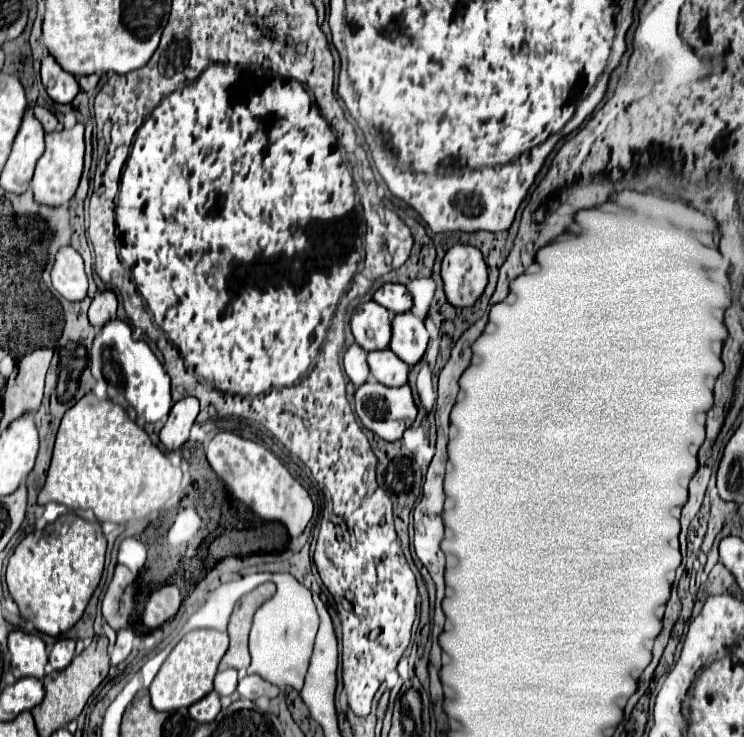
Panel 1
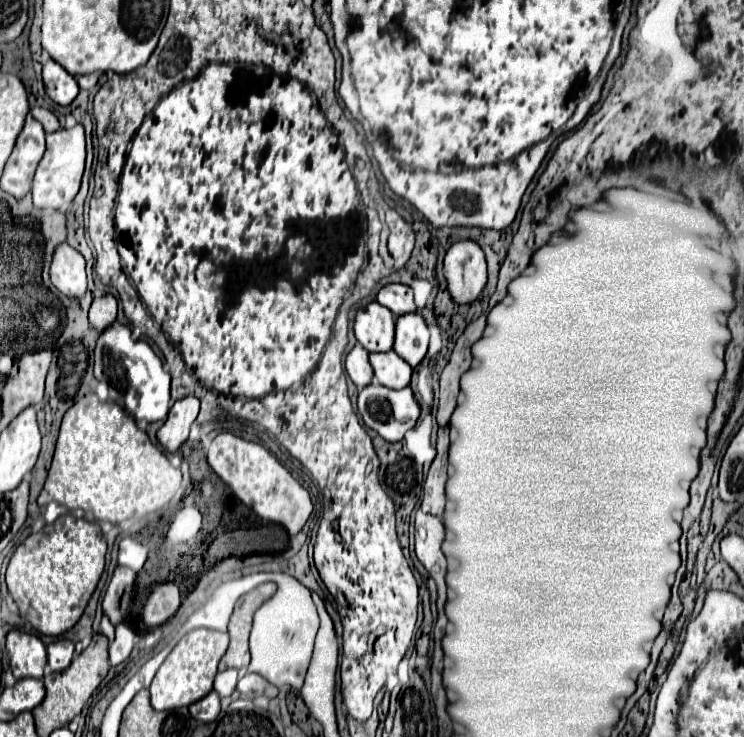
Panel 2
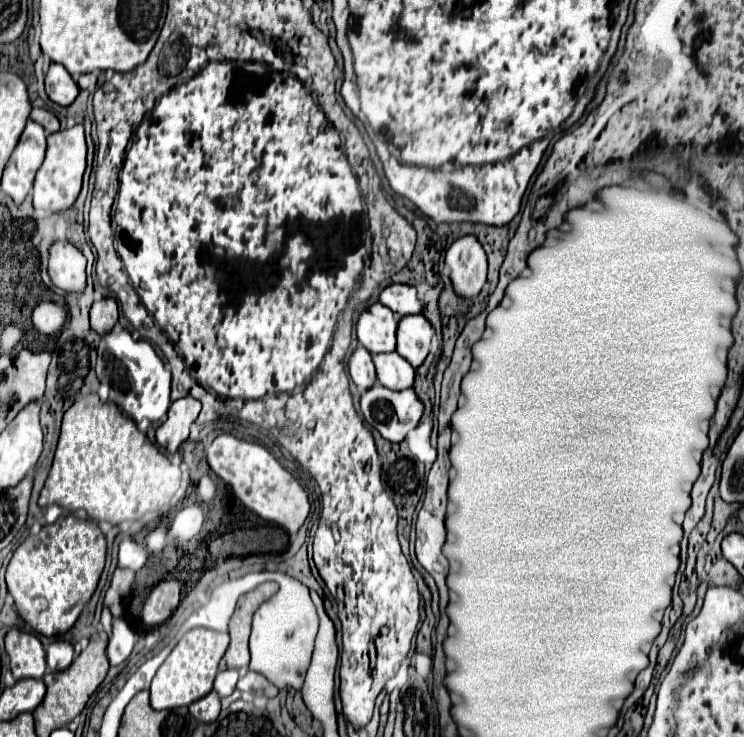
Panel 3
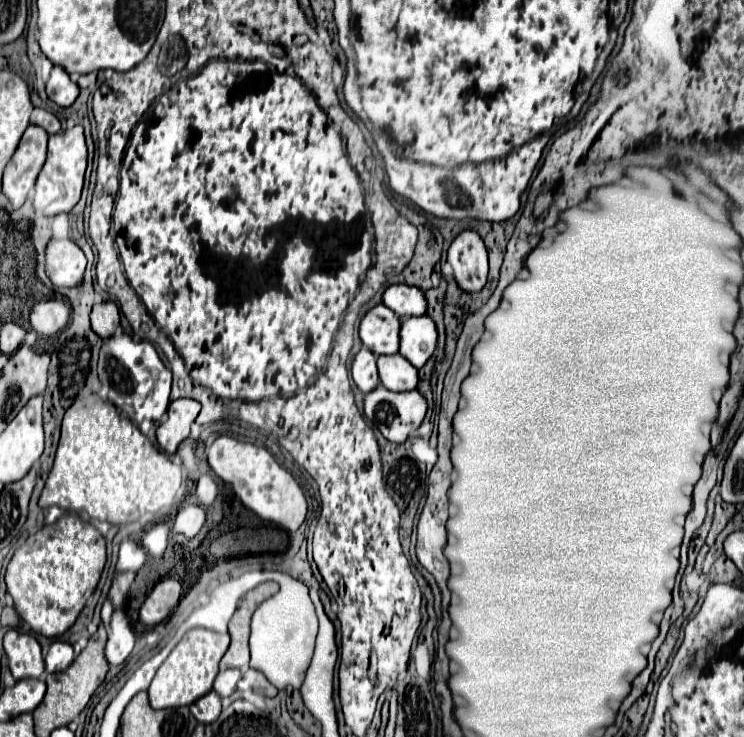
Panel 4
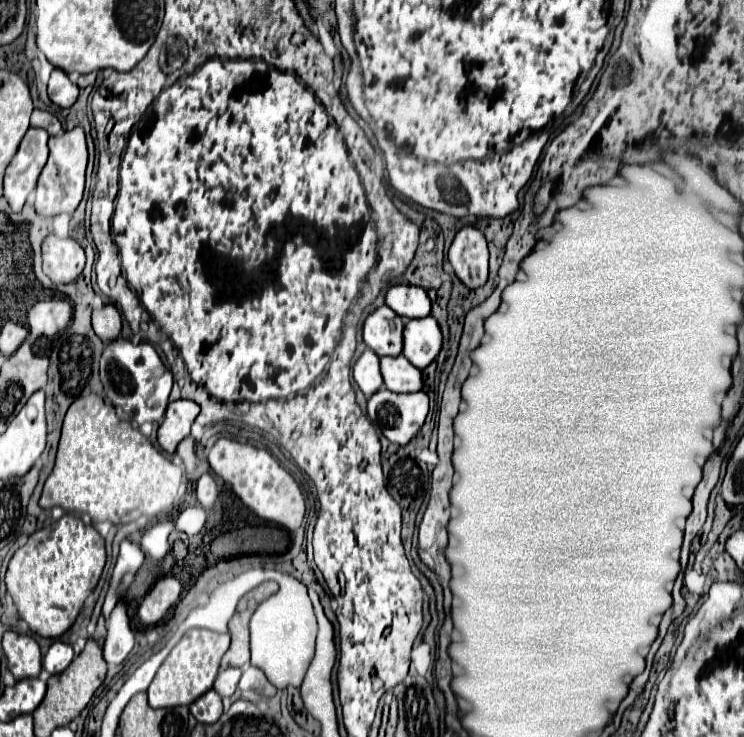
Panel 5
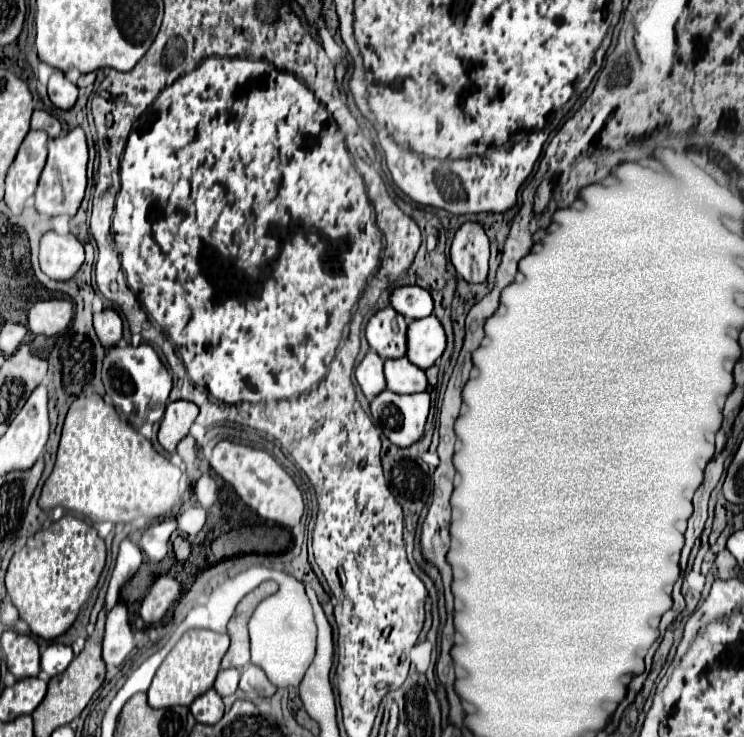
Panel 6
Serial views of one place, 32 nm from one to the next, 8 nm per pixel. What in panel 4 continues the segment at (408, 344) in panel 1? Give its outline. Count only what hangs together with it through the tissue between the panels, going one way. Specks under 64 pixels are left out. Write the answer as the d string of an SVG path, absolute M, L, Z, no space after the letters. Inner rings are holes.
M410 316L400 324L400 350L414 368L422 368L436 348L436 326L428 316Z

